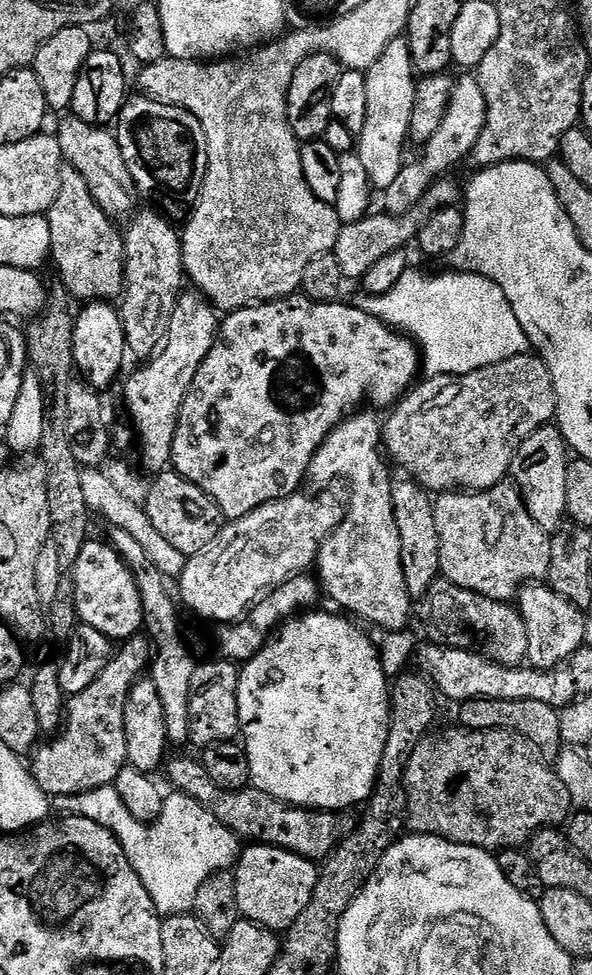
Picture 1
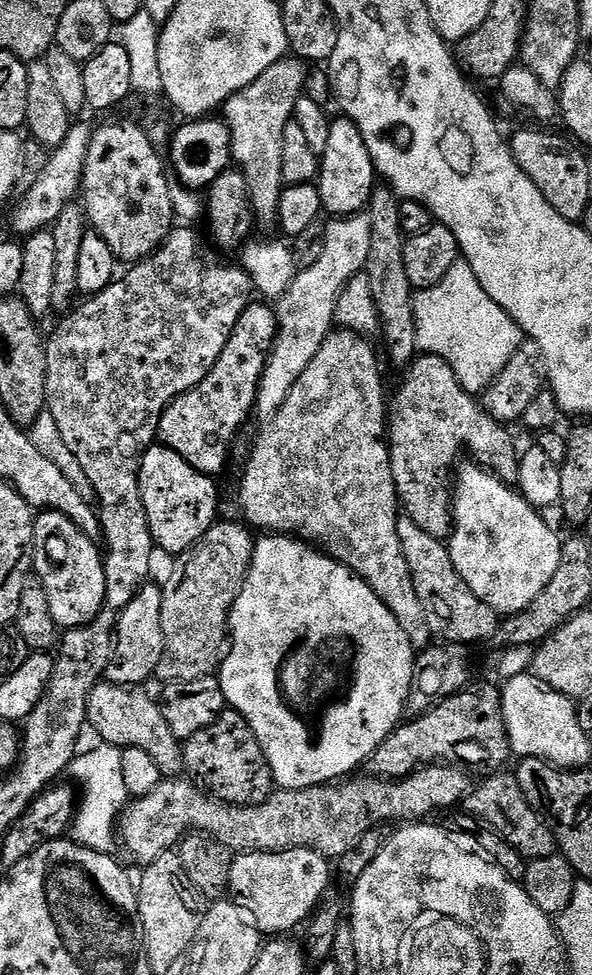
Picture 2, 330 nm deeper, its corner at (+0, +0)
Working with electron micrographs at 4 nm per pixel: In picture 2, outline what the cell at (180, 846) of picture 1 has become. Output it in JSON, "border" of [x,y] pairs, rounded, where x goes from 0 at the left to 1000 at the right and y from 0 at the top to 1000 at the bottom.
{"border":[[[174,761],[149,771],[133,772],[115,785],[111,792],[135,800],[135,819],[128,837],[117,849],[123,865],[160,874],[191,875],[199,866],[198,843],[220,823],[206,789],[206,769]]]}

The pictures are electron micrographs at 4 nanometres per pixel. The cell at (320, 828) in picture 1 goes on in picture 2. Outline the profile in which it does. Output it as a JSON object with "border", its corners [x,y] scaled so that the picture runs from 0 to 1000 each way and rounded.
{"border":[[[171,699],[149,714],[149,736],[152,747],[169,754],[177,763],[189,763],[204,769],[231,766],[247,770],[269,786],[272,793],[292,795],[304,790],[309,781],[307,760],[287,749],[287,741],[280,741],[277,727],[269,721],[257,719],[257,714],[236,704],[215,702],[184,702]]]}

